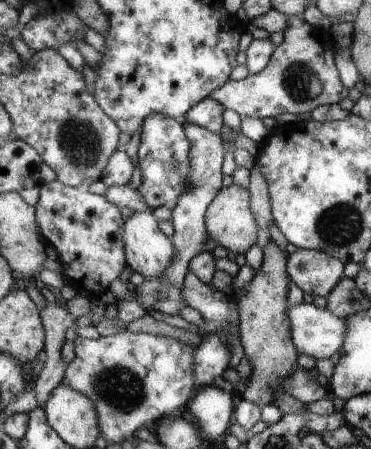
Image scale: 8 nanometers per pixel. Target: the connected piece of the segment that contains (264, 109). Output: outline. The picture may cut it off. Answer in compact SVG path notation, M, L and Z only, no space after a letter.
M287 16L288 24L283 32L282 43L274 49L270 60L264 70L256 74L250 74L246 79L229 79L220 89L213 90L209 95L219 100L225 108L234 110L241 117L253 119L263 119L266 116L276 117L280 112L290 112L290 114L310 113L314 108L322 104L338 104L342 98L348 97L348 91L341 81L334 55L336 46L332 32L322 29L322 27L310 25L303 16Z

